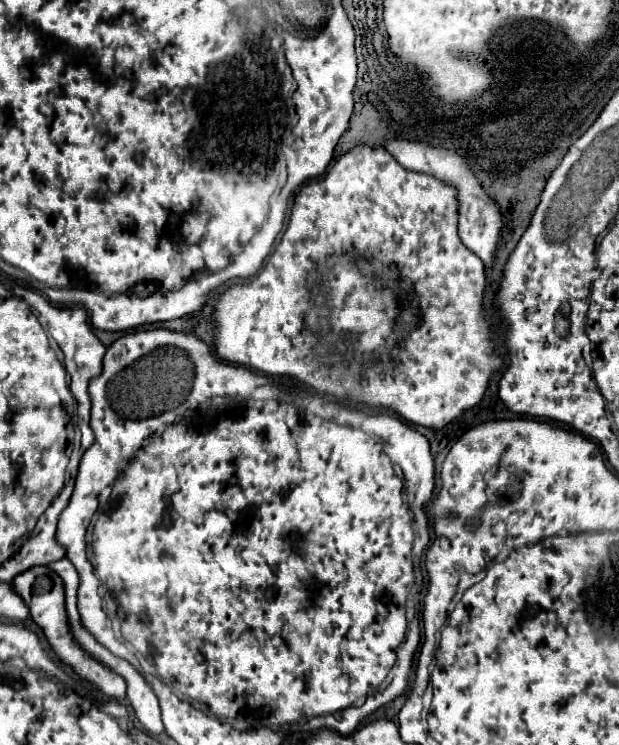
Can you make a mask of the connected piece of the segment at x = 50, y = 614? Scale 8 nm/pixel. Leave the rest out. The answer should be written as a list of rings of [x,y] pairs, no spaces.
[[[32,567],[32,569],[16,575],[16,579],[12,581],[12,587],[22,597],[22,601],[28,603],[30,617],[34,619],[36,625],[42,627],[42,631],[46,635],[46,641],[50,643],[50,647],[58,655],[58,659],[62,663],[70,665],[76,671],[76,675],[80,675],[82,679],[86,679],[92,685],[96,685],[96,689],[100,693],[104,693],[104,695],[108,695],[112,699],[124,701],[124,697],[126,697],[124,679],[120,679],[120,675],[112,675],[112,671],[108,671],[108,667],[96,663],[96,659],[92,659],[72,639],[72,633],[70,633],[70,627],[68,627],[68,619],[66,619],[66,609],[64,609],[64,585],[62,585],[62,579],[54,571],[50,571],[48,567]]]

